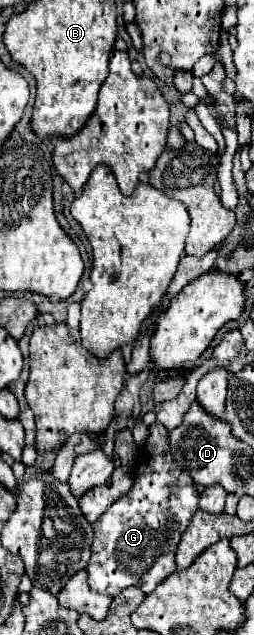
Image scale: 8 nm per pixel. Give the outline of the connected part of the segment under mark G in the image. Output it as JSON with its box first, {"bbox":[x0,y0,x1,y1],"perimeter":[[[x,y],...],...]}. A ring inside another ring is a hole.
{"bbox":[85,423,199,597],"perimeter":[[[153,423],[149,427],[149,431],[151,431],[149,439],[143,447],[143,451],[139,453],[139,459],[135,465],[137,479],[135,479],[133,489],[127,495],[123,495],[121,499],[117,499],[107,509],[107,513],[103,513],[103,517],[93,525],[95,539],[91,545],[91,559],[89,559],[85,571],[89,573],[91,589],[95,589],[97,593],[111,595],[111,597],[117,597],[127,587],[139,587],[145,595],[149,595],[161,581],[165,581],[175,571],[177,545],[179,545],[181,535],[187,529],[193,513],[197,511],[197,503],[199,503],[199,493],[197,493],[195,481],[191,479],[191,475],[183,473],[183,469],[179,469],[179,465],[175,465],[175,459],[171,457],[167,427],[161,423]]]}

